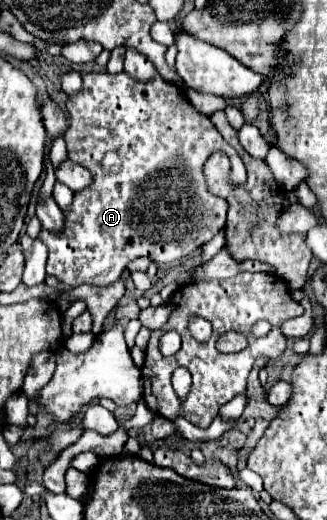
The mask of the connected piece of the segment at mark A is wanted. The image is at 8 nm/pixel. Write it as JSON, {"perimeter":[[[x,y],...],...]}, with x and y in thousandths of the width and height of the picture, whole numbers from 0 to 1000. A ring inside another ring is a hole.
{"perimeter":[[[269,140],[251,144],[251,171],[214,187],[214,248],[202,256],[208,306],[257,317],[287,348],[269,363],[226,371],[220,402],[196,410],[202,429],[183,452],[122,444],[122,460],[147,471],[141,525],[177,533],[202,548],[300,548],[324,552],[367,537],[385,510],[416,494],[459,494],[477,506],[526,506],[575,494],[599,475],[642,463],[685,433],[697,387],[654,379],[630,363],[618,337],[624,310],[648,290],[685,290],[703,302],[703,348],[746,348],[752,321],[667,256],[654,237],[606,217],[569,183],[538,167],[471,148],[453,160],[422,160],[385,140]]]}

